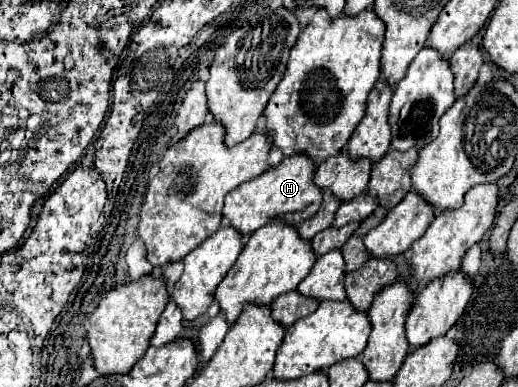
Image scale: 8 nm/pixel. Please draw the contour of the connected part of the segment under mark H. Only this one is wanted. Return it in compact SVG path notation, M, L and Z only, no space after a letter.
M285 157L279 165L269 167L259 177L239 185L225 197L223 217L229 225L239 229L239 233L247 235L259 229L261 225L267 225L273 219L281 219L285 215L293 215L299 211L299 223L313 217L323 201L323 191L315 189L311 185L311 177L315 177L315 165L307 161L307 157Z

